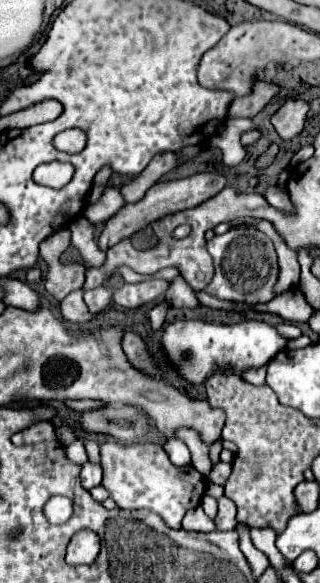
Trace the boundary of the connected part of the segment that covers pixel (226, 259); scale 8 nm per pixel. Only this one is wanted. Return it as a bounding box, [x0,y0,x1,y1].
[205,227,278,305]

